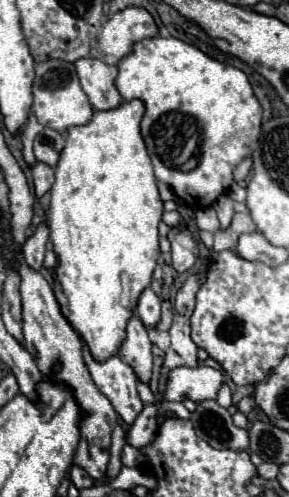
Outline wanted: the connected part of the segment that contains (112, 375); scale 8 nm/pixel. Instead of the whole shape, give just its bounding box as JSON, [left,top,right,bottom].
[84,346,144,426]

